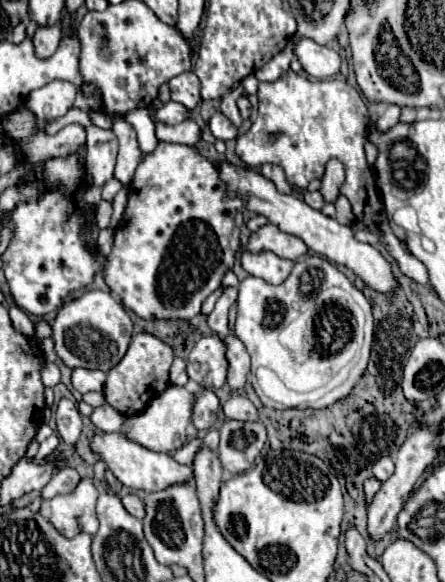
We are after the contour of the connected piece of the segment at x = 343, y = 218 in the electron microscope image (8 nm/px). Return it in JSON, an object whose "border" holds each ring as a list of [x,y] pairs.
{"border":[[[340,195],[338,201],[336,201],[336,219],[338,219],[340,223],[344,223],[344,225],[354,223],[354,215],[352,215],[350,203],[348,203],[348,199],[346,199],[344,195]]]}

